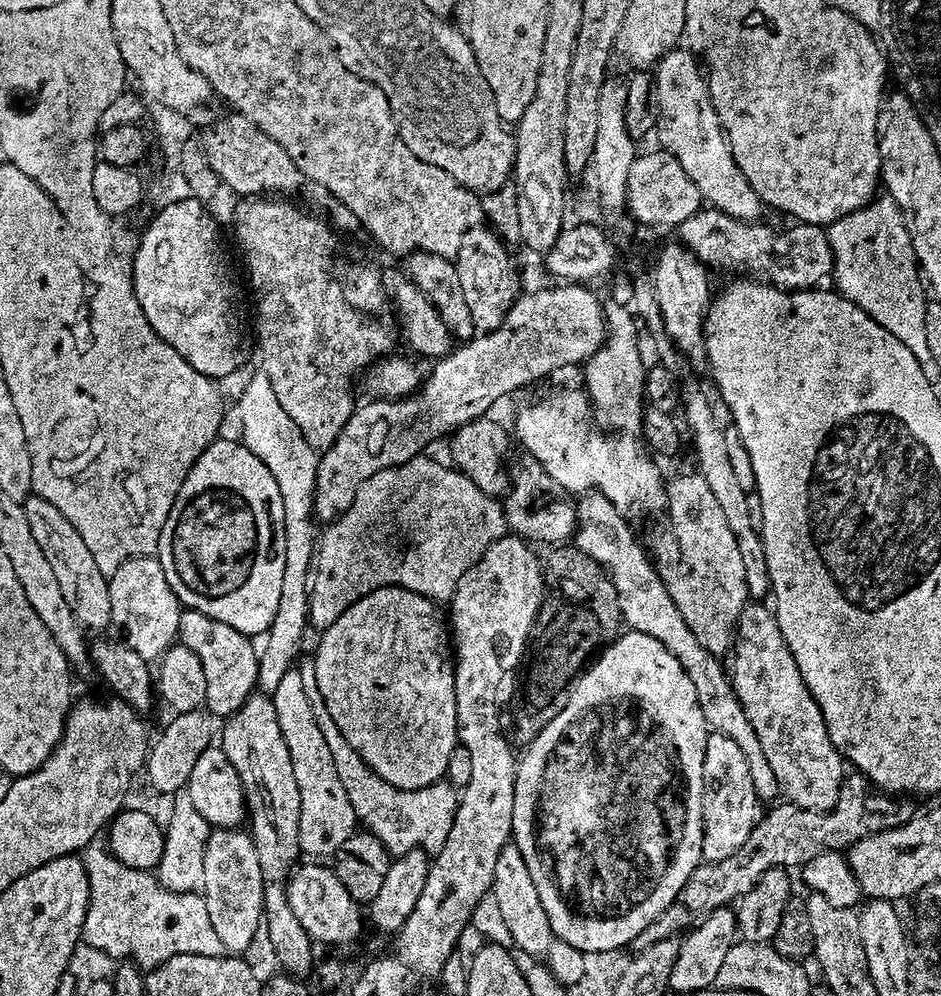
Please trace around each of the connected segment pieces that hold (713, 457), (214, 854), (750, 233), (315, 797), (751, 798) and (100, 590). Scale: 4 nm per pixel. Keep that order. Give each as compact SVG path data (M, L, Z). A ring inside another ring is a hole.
M688 380L683 381L683 383L680 384L680 402L682 405L682 413L684 412L684 420L683 423L686 425L688 423L688 428L690 431L692 431L692 444L696 450L696 468L695 471L700 475L704 481L706 482L706 486L710 486L710 491L714 493L714 498L716 501L718 501L718 507L722 509L722 515L726 517L726 523L730 526L730 534L734 534L734 542L738 542L738 554L742 558L742 567L746 569L746 586L748 587L748 594L749 597L752 598L764 598L764 595L767 597L770 592L770 585L768 582L768 567L766 566L766 554L764 553L764 537L760 535L760 532L758 530L753 529L753 524L749 521L749 510L747 508L746 503L746 496L748 492L746 490L742 490L742 485L740 485L736 479L736 475L734 475L734 465L730 463L730 458L728 457L728 451L726 447L726 434L724 433L725 425L723 423L720 424L720 420L718 417L716 417L716 408L714 405L712 405L712 400L710 397L707 396L706 393L704 393L704 388L702 385L699 384L696 380Z
M237 828L213 829L207 838L205 877L202 893L210 922L223 942L225 951L242 954L261 929L264 909L264 887L261 867L251 833Z
M711 206L701 207L686 222L678 226L680 232L679 239L691 252L699 258L700 263L709 269L721 268L728 272L733 268L733 273L744 274L749 268L749 273L763 278L767 283L775 284L777 288L785 290L803 290L815 288L823 285L823 280L833 275L832 271L832 247L828 241L827 231L819 224L793 223L793 228L784 228L781 232L775 232L772 228L767 228L761 222L749 222L747 220L735 220L733 216L728 216L725 212L719 212L717 208Z
M293 670L282 674L278 690L271 692L274 710L278 710L278 726L282 726L282 738L290 746L290 762L294 762L294 778L298 778L298 794L302 798L302 818L298 822L300 851L308 858L335 857L336 852L357 831L358 821L350 798L346 798L346 786L338 778L338 769L334 758L330 756L330 746L318 730L314 720L314 710L310 710L308 688L304 680Z
M709 731L706 758L702 762L702 778L704 779L704 797L702 798L702 850L700 855L704 860L730 858L730 854L735 854L742 847L742 842L750 838L750 830L754 830L762 812L761 801L756 799L754 782L750 782L750 766L746 766L746 754L742 754L734 738L726 738L726 734Z
M33 494L23 501L23 505L26 522L30 522L30 530L34 533L34 539L38 541L38 546L42 546L42 554L46 554L46 558L50 561L50 566L54 570L56 581L58 581L58 587L62 589L62 594L66 598L70 610L74 610L78 622L88 630L109 627L112 624L112 611L110 610L108 577L102 574L102 570L98 570L98 562L94 562L94 557L90 555L86 542L82 542L82 534L78 534L78 530L74 530L74 526L70 522L70 518L66 518L66 514L62 514L62 510L58 510L58 506L54 506L54 502L46 502L46 498Z

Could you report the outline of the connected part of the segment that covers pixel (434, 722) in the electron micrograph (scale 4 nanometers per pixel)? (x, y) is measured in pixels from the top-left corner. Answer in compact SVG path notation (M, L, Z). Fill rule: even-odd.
M384 587L366 593L360 600L355 601L337 618L334 623L319 633L320 645L316 648L316 680L314 687L320 691L322 698L326 702L326 710L334 717L334 722L338 722L338 730L342 730L342 736L354 750L371 768L390 786L398 786L406 790L415 788L425 788L437 783L447 773L450 754L458 747L458 737L456 734L456 695L454 694L454 656L450 651L450 632L446 627L446 616L439 612L437 601L416 593L414 590L403 587Z

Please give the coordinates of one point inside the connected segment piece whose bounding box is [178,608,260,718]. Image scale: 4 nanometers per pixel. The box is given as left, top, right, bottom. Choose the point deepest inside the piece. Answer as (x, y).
(231, 663)

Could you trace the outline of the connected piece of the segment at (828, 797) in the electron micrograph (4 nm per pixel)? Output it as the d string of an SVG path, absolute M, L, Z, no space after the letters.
M764 602L757 604L760 605L753 610L752 621L749 624L741 623L738 628L739 635L744 635L744 644L737 643L731 653L732 688L740 699L740 705L744 707L750 726L754 726L754 734L758 734L758 742L762 742L762 754L766 754L766 762L770 762L770 767L774 769L774 778L778 778L783 799L806 810L828 812L838 802L840 787L846 775L846 761L832 744L822 710L810 694L798 670L798 662L794 662L794 654L790 654L786 638L782 638L782 630L778 626L773 609L769 605L767 608Z

